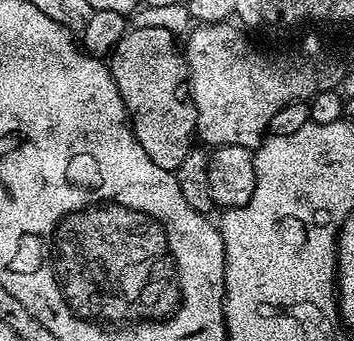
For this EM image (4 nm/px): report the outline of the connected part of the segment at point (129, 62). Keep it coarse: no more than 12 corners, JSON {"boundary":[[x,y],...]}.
{"boundary":[[165,29],[109,54],[131,131],[156,165],[193,150],[187,60]]}

